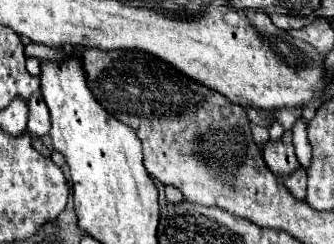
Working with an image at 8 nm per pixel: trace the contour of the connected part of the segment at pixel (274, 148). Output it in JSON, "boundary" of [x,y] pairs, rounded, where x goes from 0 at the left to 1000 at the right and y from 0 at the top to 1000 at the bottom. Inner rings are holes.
{"boundary":[[[856,537],[838,578],[802,578],[796,602],[784,611],[784,635],[790,635],[802,693],[832,725],[862,725],[886,693],[898,693],[898,668],[880,627],[868,537]]]}

